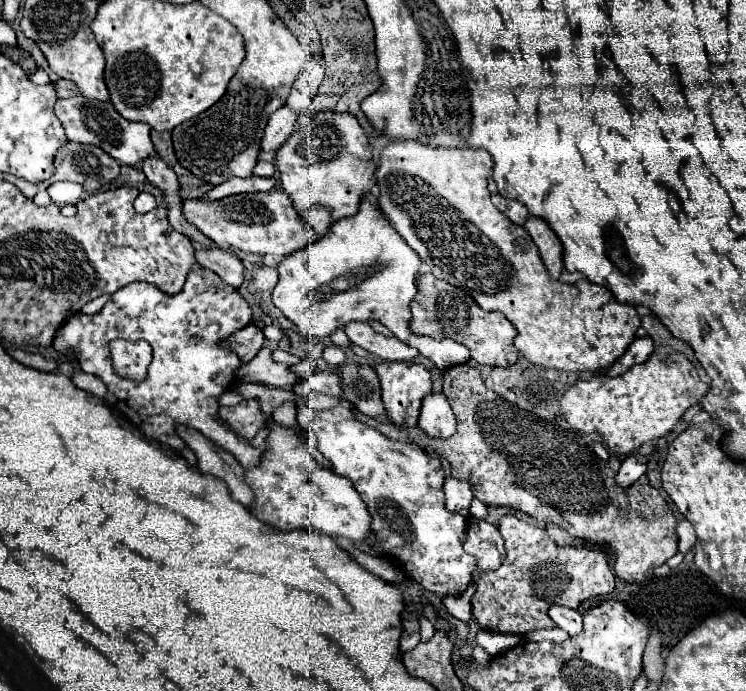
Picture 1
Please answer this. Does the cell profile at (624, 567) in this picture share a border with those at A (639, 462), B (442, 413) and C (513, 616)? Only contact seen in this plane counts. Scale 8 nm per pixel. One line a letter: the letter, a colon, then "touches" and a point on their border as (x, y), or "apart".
A: touches (618, 484)
B: touches (455, 419)
C: touches (593, 546)

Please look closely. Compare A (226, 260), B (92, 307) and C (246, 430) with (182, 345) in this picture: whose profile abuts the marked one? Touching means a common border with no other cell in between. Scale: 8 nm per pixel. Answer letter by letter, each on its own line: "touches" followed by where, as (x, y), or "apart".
A: touches (217, 275)
B: touches (99, 310)
C: touches (231, 427)

